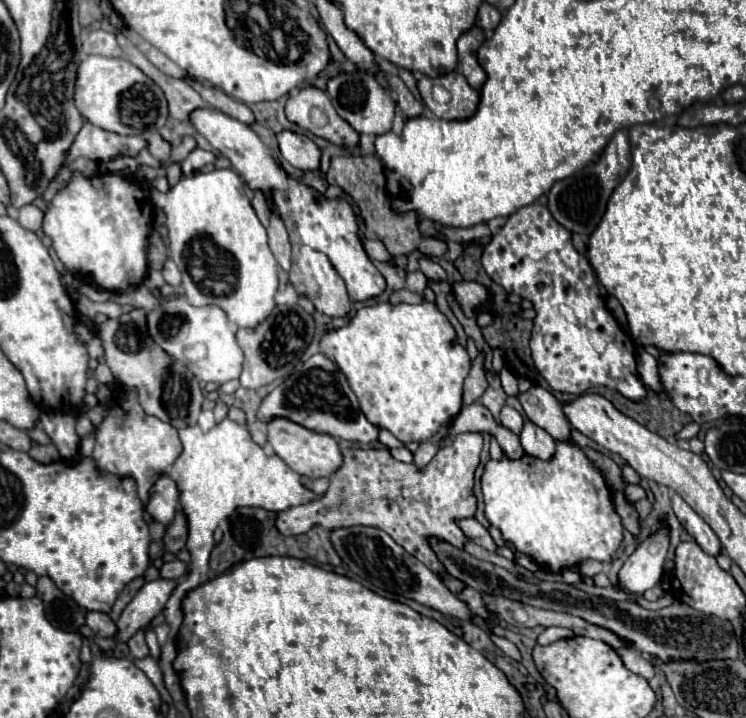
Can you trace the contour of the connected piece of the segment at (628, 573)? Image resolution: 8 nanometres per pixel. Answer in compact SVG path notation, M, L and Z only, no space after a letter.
M659 530L649 536L637 550L627 558L619 570L619 588L631 594L643 594L645 590L659 584L663 576L663 562L669 548L667 530Z

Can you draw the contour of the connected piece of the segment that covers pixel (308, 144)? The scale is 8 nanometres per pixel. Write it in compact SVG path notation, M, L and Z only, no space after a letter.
M283 130L277 134L279 150L283 158L299 170L317 170L319 168L319 148L303 134Z

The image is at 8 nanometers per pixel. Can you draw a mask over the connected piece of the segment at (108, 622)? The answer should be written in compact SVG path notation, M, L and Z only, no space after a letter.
M87 612L85 622L101 638L111 638L115 634L115 622L105 612Z

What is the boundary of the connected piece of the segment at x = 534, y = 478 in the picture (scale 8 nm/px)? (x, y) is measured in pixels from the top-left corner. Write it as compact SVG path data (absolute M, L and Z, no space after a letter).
M557 440L555 444L557 446L551 460L541 460L529 454L523 454L521 458L509 458L503 452L501 460L489 460L485 464L481 476L485 518L493 528L501 532L503 540L515 552L531 556L541 568L547 568L551 572L569 570L571 566L581 564L589 558L599 562L611 562L613 554L623 542L623 524L611 492L605 484L605 476L601 468L597 468L595 462L587 458L577 444L561 440Z

